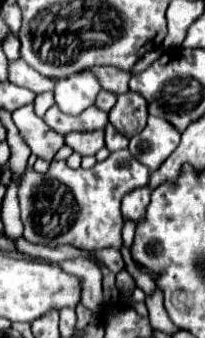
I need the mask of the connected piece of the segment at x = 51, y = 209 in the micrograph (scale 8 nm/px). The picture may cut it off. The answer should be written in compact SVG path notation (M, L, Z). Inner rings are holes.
M129 150L111 152L103 162L97 162L91 170L69 168L65 160L53 160L47 174L27 170L19 186L21 222L25 226L25 238L33 244L47 246L75 246L81 250L121 250L121 228L125 224L121 216L121 198L135 188L143 188L149 182L149 168L139 164Z

